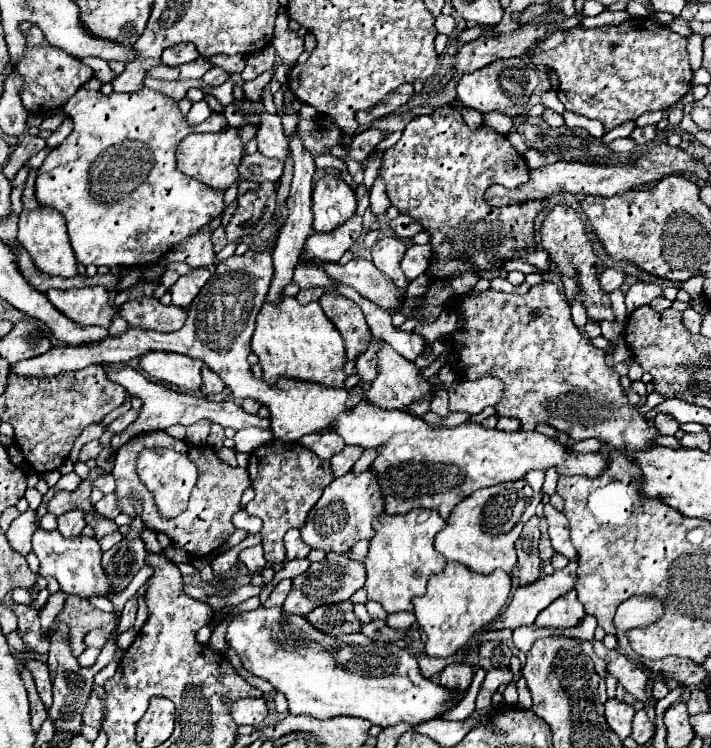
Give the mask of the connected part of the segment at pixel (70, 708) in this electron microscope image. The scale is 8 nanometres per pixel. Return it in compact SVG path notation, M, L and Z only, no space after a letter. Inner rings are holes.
M60 624L58 632L52 634L50 642L50 652L48 652L48 668L54 680L54 704L50 708L50 718L56 724L56 730L76 730L80 732L82 728L82 712L86 706L86 700L92 694L92 680L94 680L94 670L92 668L80 668L78 660L72 656L70 646L68 646L68 626Z

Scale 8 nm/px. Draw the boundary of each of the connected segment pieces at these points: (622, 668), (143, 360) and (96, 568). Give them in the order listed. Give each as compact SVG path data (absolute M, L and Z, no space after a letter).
M594 640L592 646L594 646L594 652L606 662L608 672L610 672L612 676L616 676L618 682L620 682L634 698L638 698L638 700L642 700L642 702L646 704L648 718L654 720L654 716L656 716L656 714L654 714L654 708L648 706L648 698L646 698L646 694L644 694L644 686L646 686L646 682L648 682L648 676L646 676L636 664L632 664L624 654L620 654L618 650L608 650L608 648L606 648L602 642L598 642L598 640Z
M148 352L140 356L140 370L158 382L168 382L184 392L196 394L202 386L200 368L204 362L174 352Z
M38 528L32 536L34 554L40 560L40 576L54 576L60 584L60 590L66 594L76 594L80 598L92 598L92 596L110 596L112 584L102 568L102 550L96 538L76 536L76 538L64 538L58 530L44 532Z

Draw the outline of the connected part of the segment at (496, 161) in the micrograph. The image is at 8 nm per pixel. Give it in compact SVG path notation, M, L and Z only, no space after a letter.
M444 104L434 110L434 114L418 116L406 124L402 138L384 152L380 176L386 184L386 196L392 206L418 222L430 234L430 272L434 278L456 278L464 272L496 272L504 262L520 258L520 252L534 250L534 220L546 208L548 200L528 200L524 204L513 204L503 207L488 206L484 202L484 190L492 184L502 184L508 188L516 188L528 182L528 164L522 154L514 150L506 136L496 130L482 126L480 130L470 130L462 120L460 110L452 104Z

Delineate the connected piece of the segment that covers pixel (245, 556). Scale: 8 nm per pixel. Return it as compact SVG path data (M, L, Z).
M252 546L252 548L246 548L238 554L238 560L242 560L248 568L248 576L260 572L264 566L266 566L266 560L262 556L262 548L260 546Z

